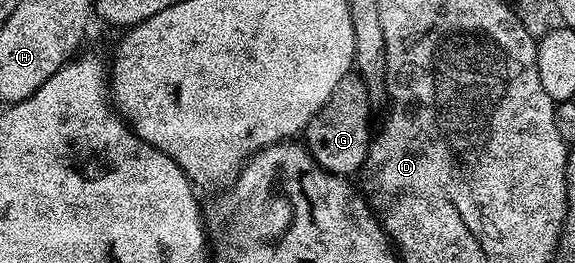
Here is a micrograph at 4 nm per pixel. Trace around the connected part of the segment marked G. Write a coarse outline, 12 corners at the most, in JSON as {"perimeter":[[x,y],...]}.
{"perimeter":[[346,75],[306,126],[325,170],[350,176],[369,157],[365,82]]}

